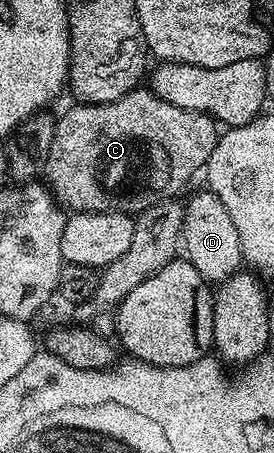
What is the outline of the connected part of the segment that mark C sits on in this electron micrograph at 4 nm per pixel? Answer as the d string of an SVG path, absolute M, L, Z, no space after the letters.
M147 87L131 89L121 99L104 105L75 103L72 106L64 111L63 118L56 120L53 147L49 147L45 162L45 181L60 206L76 213L142 211L160 199L174 198L179 195L175 193L186 187L187 180L206 166L221 136L214 117L165 103Z

